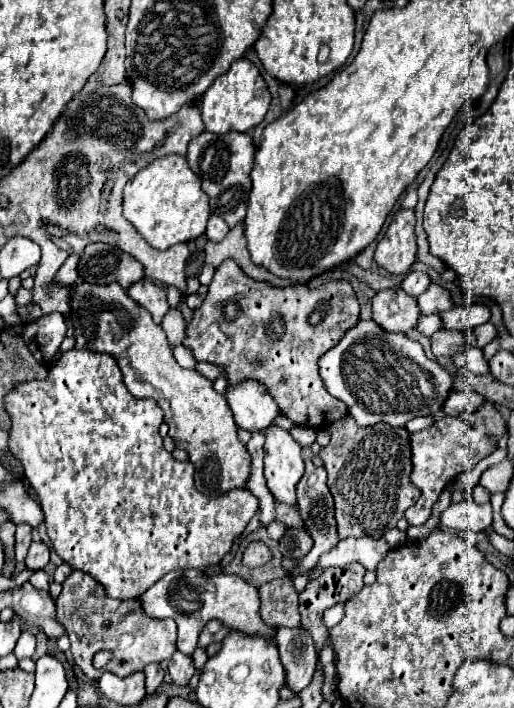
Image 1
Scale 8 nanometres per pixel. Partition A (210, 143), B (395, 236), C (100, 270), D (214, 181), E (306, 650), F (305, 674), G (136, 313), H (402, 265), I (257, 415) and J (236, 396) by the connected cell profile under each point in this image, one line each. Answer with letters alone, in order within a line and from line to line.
A D
B H
C
E F
G
I J

